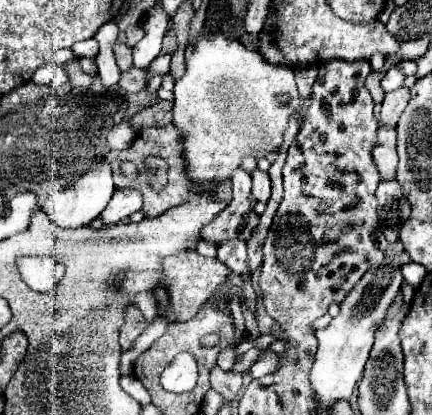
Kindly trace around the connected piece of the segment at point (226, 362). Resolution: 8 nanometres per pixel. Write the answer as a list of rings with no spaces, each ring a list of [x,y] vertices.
[[[239,343],[222,350],[217,359],[217,365],[224,371],[229,371],[236,362],[236,348]]]

